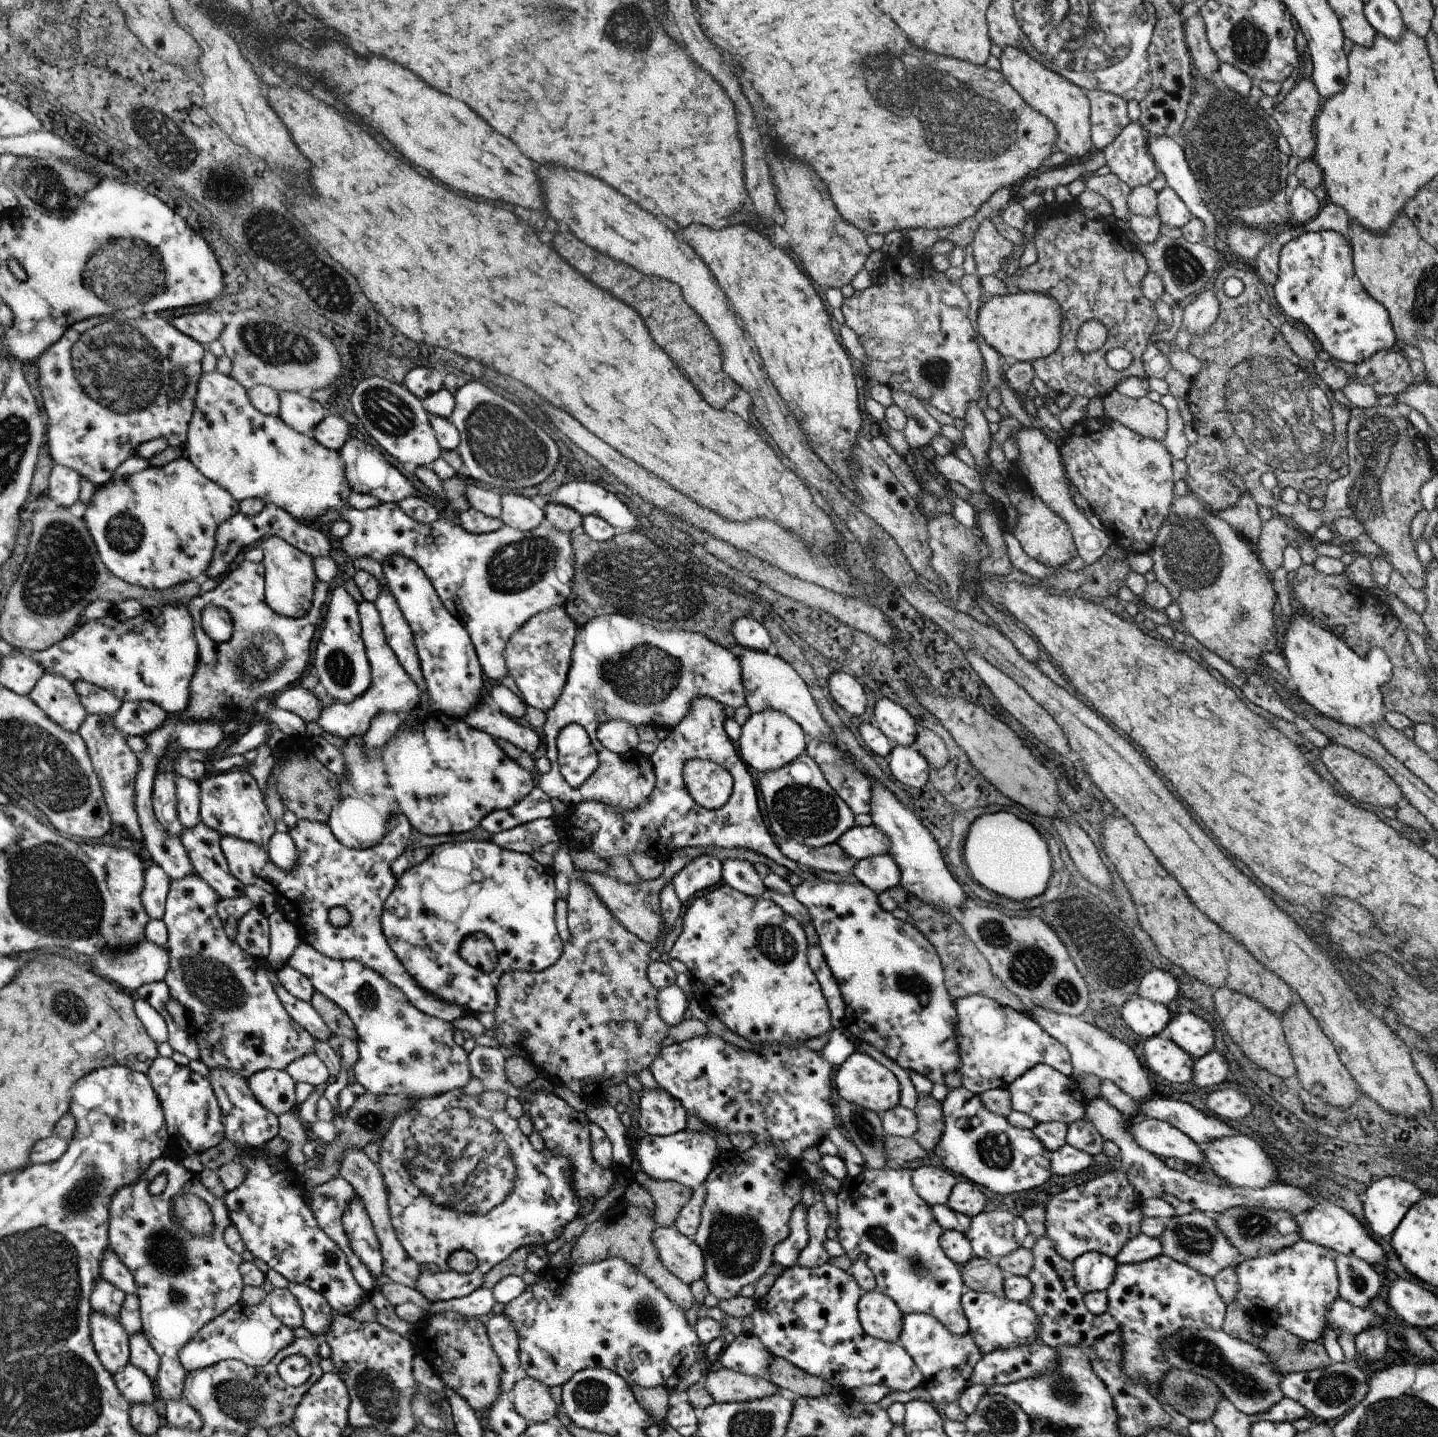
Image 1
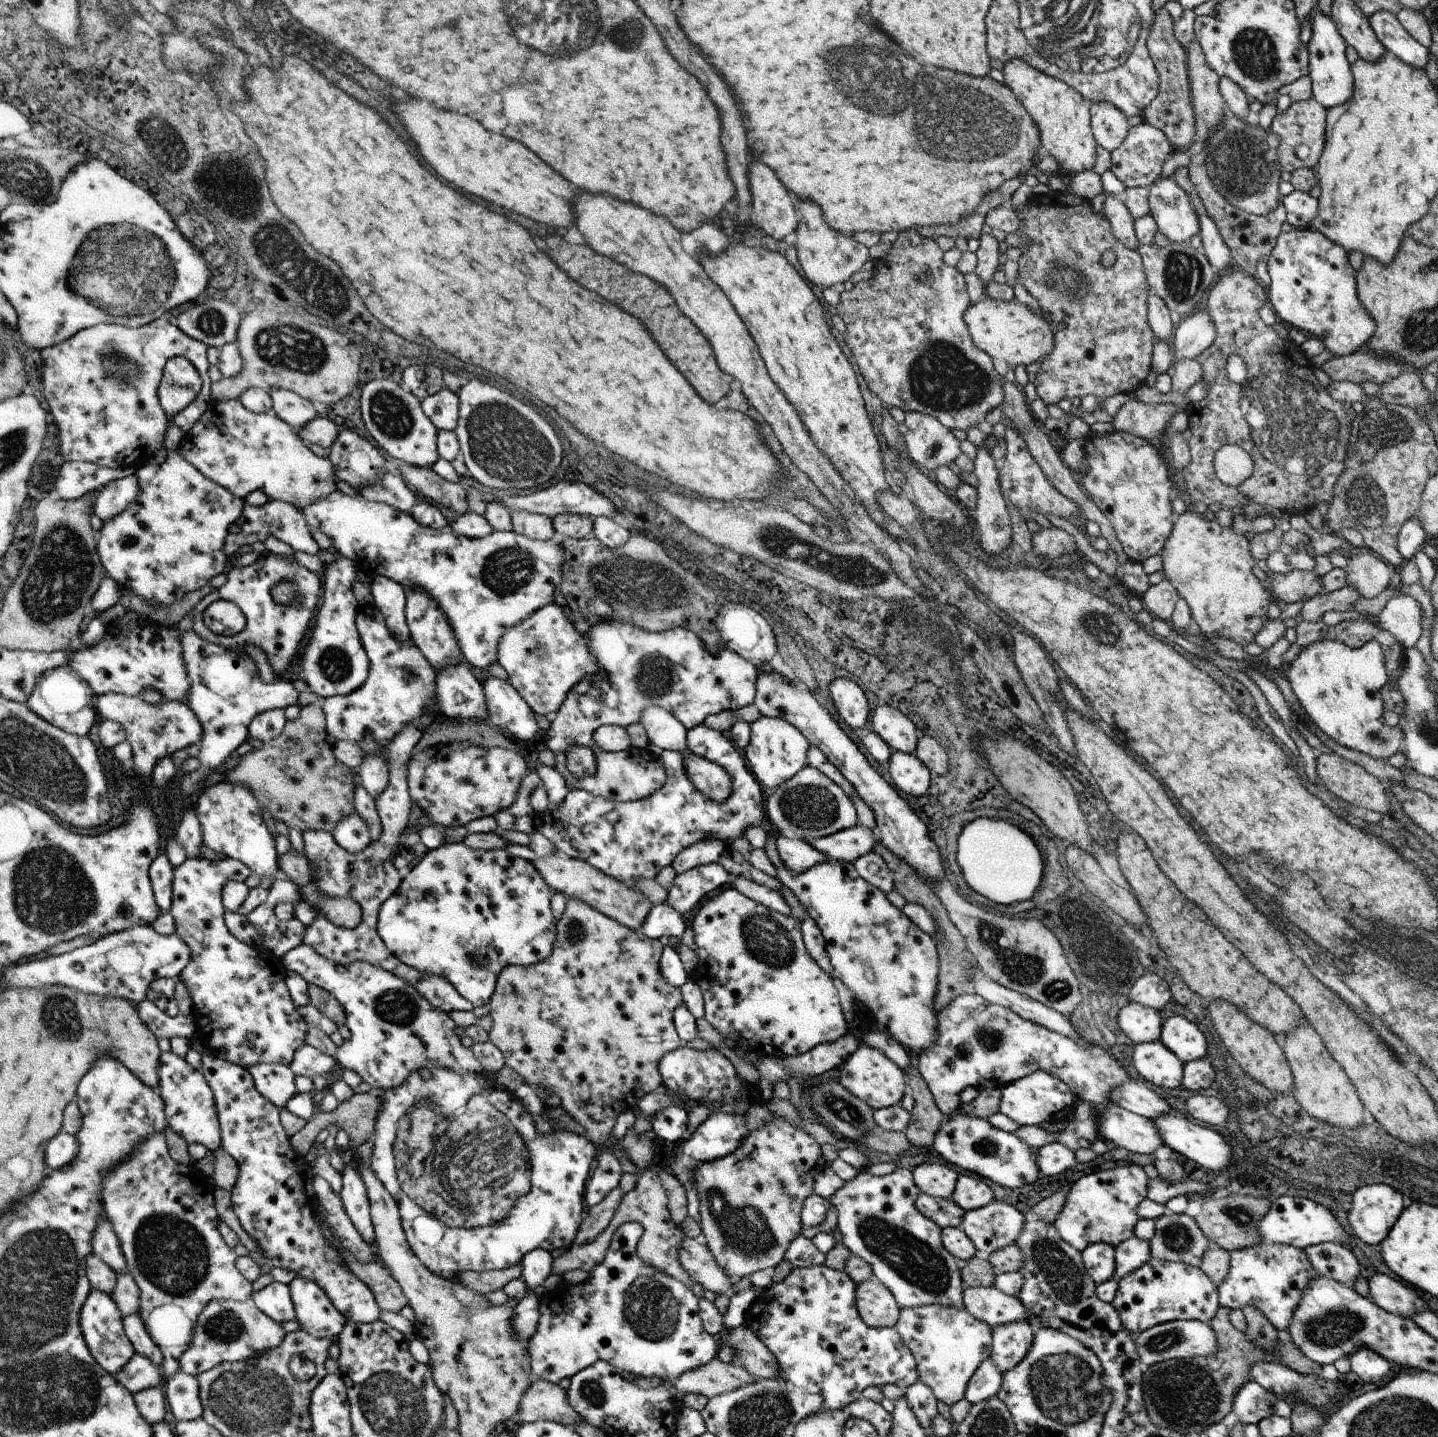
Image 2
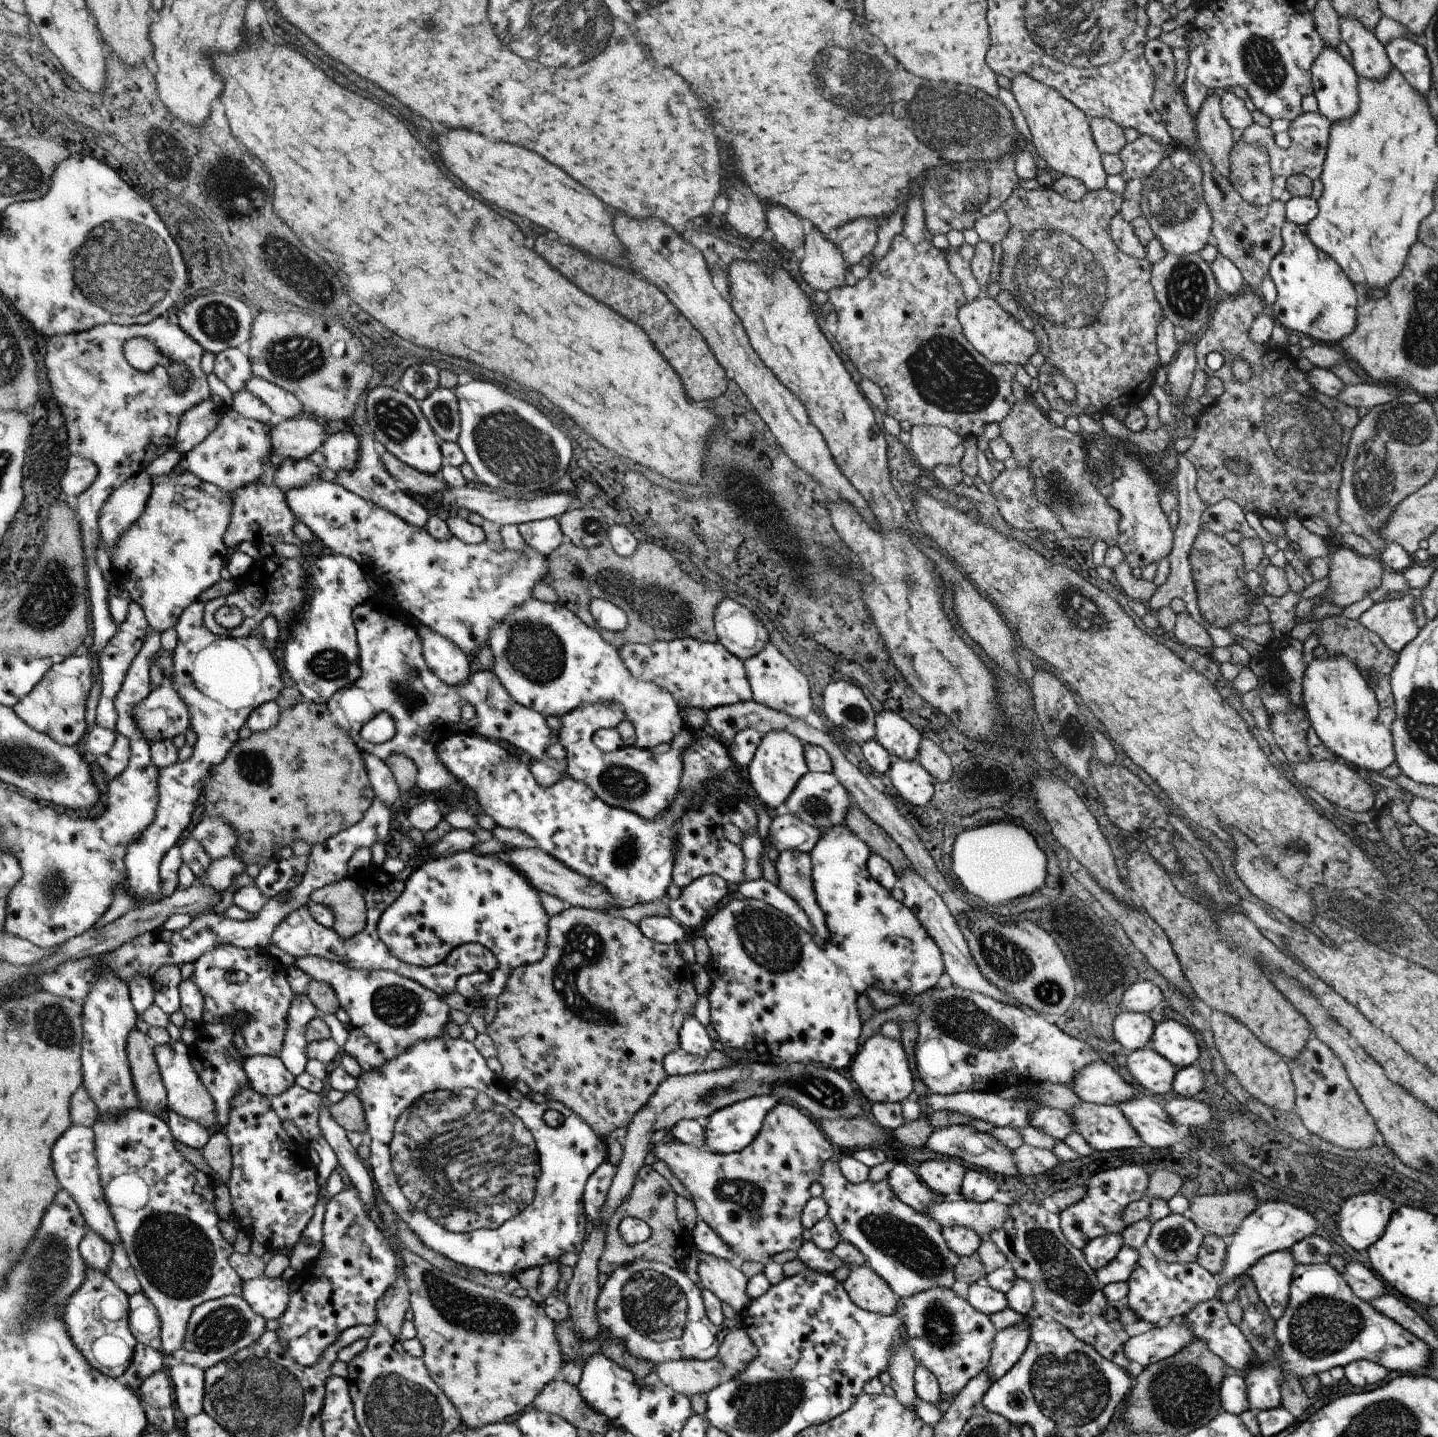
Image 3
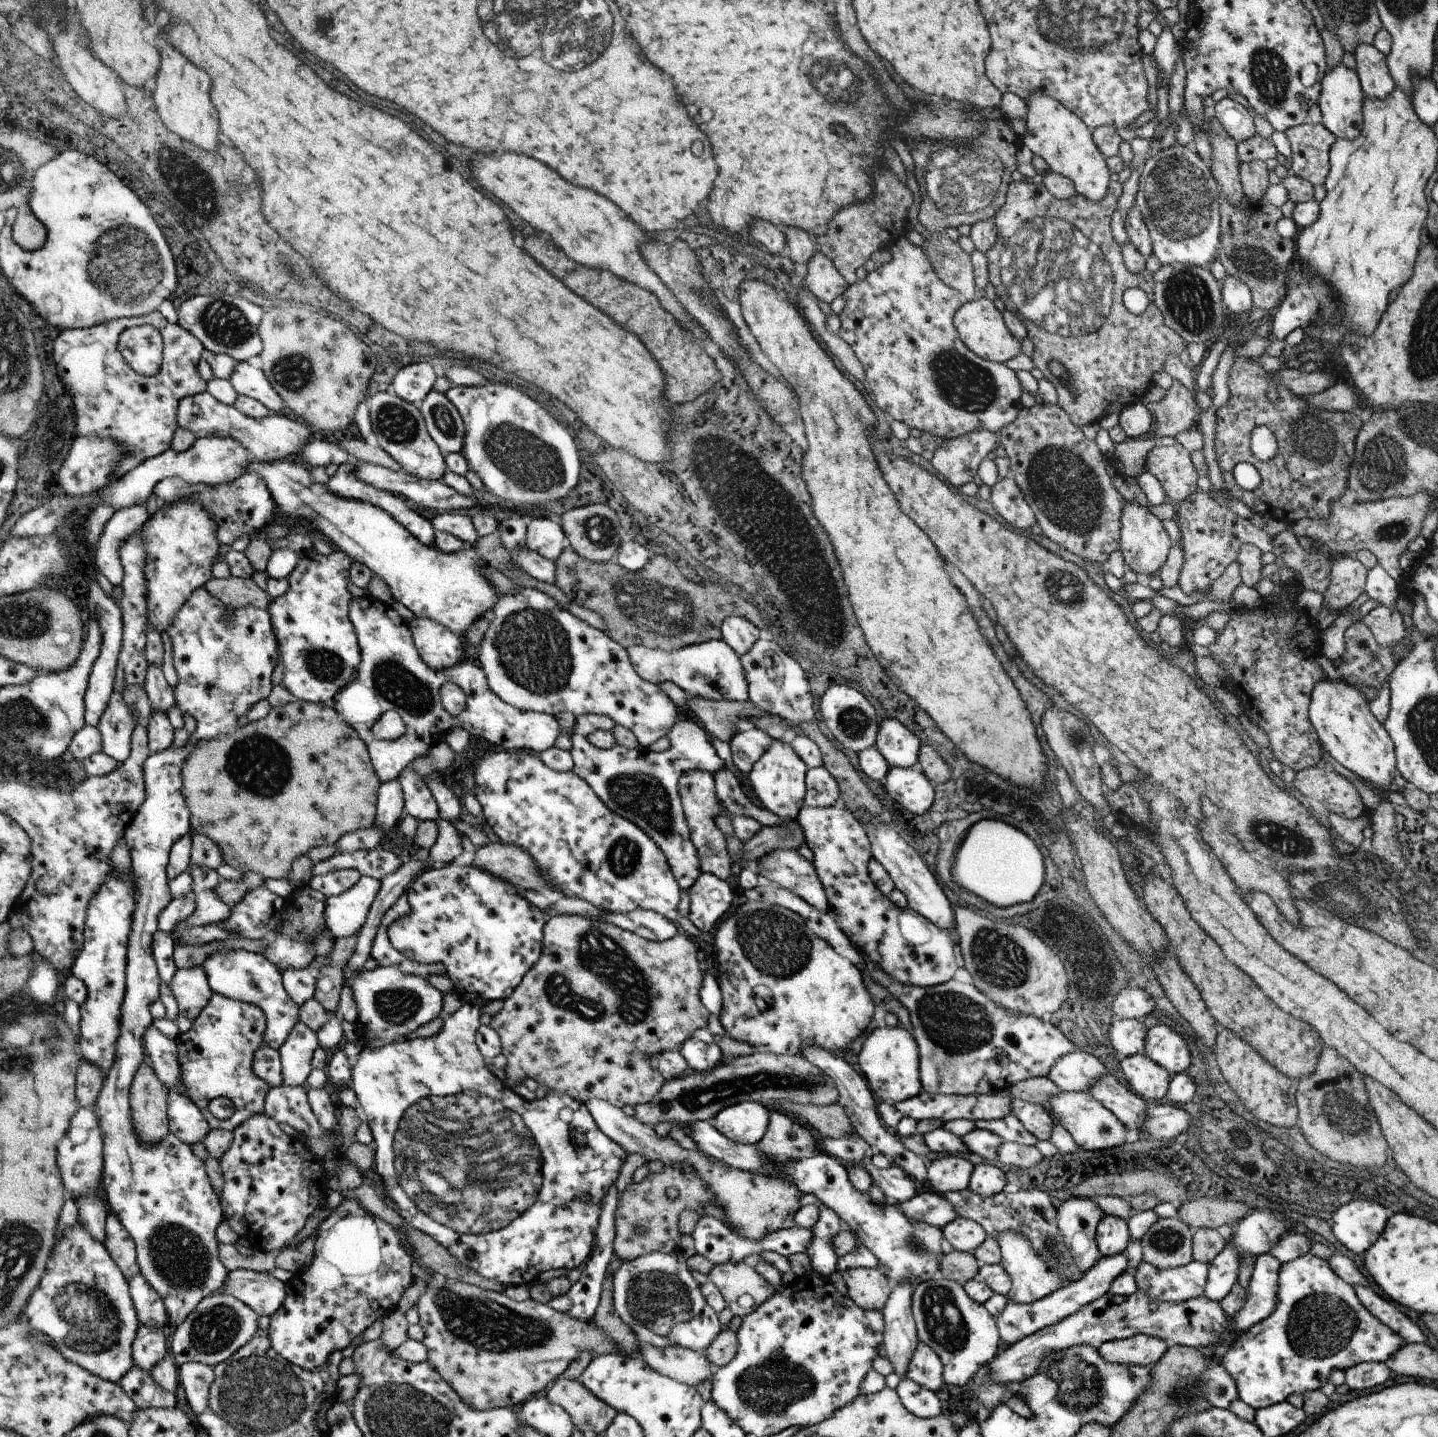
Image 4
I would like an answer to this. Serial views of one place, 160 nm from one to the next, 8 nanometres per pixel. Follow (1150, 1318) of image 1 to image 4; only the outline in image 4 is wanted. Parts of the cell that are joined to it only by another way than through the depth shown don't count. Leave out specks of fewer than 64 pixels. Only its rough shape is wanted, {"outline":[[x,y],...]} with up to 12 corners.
{"outline":[[1142,1259],[1137,1290],[1157,1303],[1181,1303],[1204,1292],[1208,1265],[1159,1269]]}

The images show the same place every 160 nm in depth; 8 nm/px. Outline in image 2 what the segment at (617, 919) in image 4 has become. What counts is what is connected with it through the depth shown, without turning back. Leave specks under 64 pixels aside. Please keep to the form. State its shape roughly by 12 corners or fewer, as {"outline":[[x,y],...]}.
{"outline":[[666,900],[653,905],[640,930],[651,939],[686,928],[682,915]]}

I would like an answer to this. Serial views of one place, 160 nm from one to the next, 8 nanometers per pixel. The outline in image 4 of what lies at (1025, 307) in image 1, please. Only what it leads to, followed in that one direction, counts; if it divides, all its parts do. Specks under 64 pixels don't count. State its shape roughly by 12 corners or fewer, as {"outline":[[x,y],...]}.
{"outline":[[979,294],[956,314],[959,337],[980,358],[1021,353],[990,299]]}

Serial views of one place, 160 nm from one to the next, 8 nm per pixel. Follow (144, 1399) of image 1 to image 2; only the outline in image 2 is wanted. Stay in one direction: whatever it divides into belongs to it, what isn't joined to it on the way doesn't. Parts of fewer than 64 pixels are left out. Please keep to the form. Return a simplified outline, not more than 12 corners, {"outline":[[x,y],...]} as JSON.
{"outline":[[135,1354],[113,1377],[136,1392],[162,1384],[161,1368]]}

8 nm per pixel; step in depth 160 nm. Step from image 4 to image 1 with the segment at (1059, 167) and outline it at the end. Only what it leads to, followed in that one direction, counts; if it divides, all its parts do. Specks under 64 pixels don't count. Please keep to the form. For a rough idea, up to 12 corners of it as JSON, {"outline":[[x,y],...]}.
{"outline":[[1018,47],[1001,70],[1057,128],[1068,158],[1093,147],[1086,90]]}

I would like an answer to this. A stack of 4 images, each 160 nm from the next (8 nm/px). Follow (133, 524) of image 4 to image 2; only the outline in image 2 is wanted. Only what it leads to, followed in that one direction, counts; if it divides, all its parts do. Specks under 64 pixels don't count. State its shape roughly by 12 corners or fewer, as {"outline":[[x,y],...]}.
{"outline":[[134,469],[101,488],[96,516],[108,522],[140,494]]}

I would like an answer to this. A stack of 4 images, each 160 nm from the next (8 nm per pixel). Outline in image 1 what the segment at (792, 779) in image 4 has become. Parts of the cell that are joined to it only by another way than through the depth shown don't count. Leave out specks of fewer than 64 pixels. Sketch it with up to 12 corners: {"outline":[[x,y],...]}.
{"outline":[[752,713],[737,746],[754,772],[784,768],[809,740],[788,714]]}

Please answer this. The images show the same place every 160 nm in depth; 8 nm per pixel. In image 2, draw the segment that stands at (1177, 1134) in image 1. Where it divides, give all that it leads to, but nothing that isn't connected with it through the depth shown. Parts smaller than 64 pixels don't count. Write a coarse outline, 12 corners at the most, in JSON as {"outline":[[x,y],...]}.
{"outline":[[1108,1104],[1099,1136],[1110,1146],[1150,1155],[1166,1146],[1152,1119]]}

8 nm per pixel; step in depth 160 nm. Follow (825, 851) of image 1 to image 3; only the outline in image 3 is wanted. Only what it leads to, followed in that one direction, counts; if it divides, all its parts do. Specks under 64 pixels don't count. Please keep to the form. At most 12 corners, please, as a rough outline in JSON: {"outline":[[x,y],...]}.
{"outline":[[785,850],[774,865],[779,886],[811,919],[823,948],[831,934],[815,895],[811,855]]}

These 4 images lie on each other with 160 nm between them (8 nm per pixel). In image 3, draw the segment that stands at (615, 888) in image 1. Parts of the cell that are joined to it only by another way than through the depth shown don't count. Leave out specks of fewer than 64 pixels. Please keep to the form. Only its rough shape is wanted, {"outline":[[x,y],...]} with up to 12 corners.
{"outline":[[536,847],[500,855],[542,892],[608,912],[613,896]]}

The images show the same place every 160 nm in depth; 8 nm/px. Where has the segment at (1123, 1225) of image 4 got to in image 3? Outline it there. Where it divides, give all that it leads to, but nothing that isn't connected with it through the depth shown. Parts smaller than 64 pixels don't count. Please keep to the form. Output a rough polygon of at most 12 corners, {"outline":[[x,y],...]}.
{"outline":[[1122,1234],[1087,1242],[1085,1261],[1097,1271],[1112,1262],[1123,1246]]}

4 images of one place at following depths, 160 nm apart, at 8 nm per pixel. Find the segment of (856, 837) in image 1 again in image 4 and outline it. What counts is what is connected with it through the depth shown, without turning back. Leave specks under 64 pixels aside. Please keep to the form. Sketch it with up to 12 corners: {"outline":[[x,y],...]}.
{"outline":[[797,818],[763,826],[743,843],[748,862],[806,844]]}

